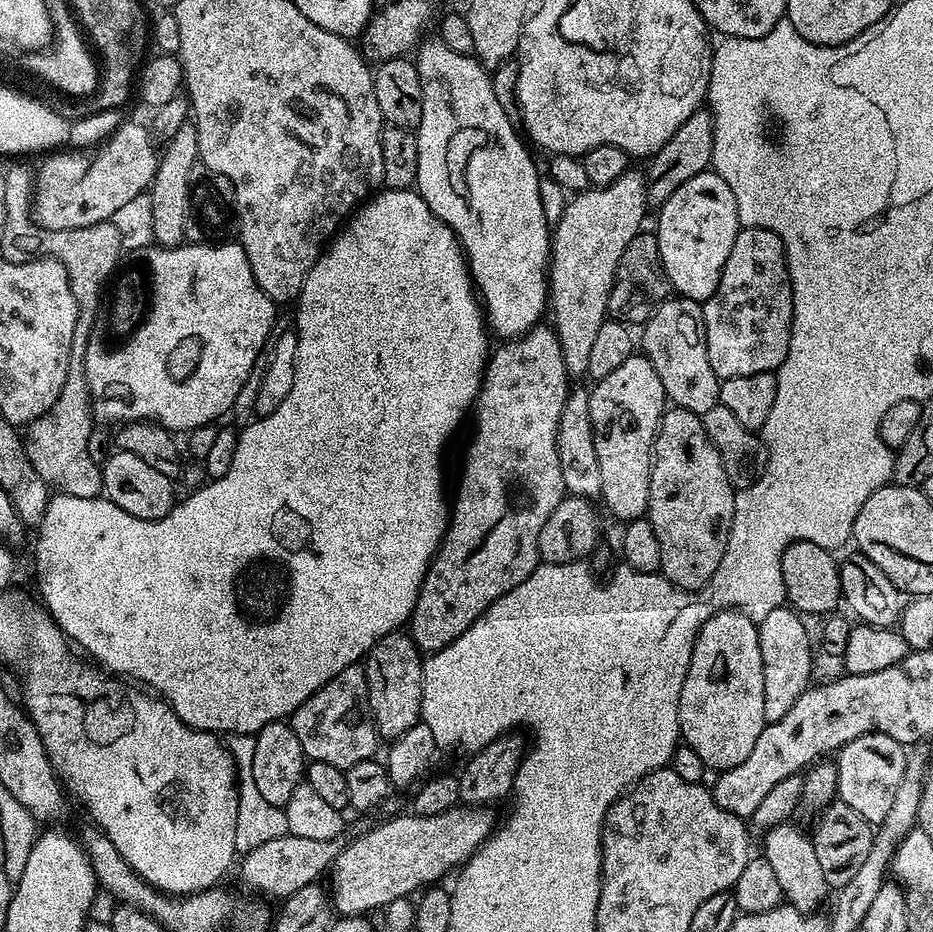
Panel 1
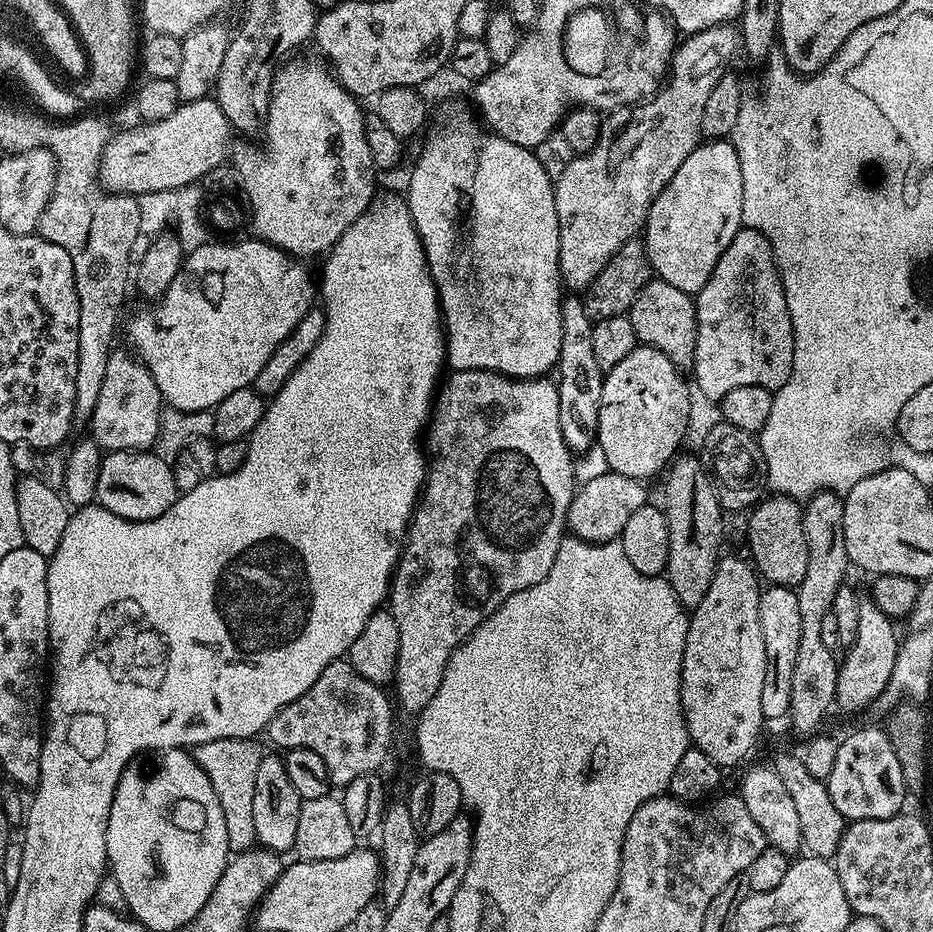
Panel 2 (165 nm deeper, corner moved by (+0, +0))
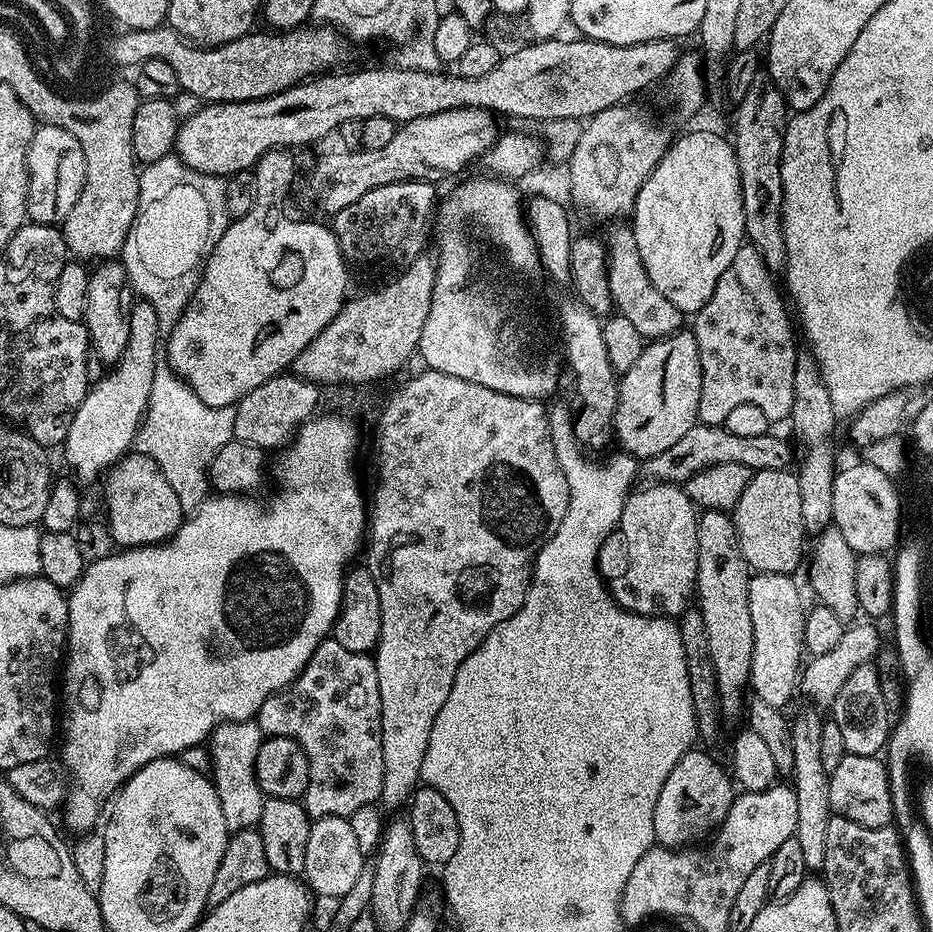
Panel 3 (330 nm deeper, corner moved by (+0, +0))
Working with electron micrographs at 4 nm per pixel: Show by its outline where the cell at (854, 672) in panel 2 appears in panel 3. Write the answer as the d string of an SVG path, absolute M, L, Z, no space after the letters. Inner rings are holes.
M871 663L858 666L846 678L842 690L834 698L830 706L830 718L842 733L842 742L846 742L846 750L850 756L876 756L885 751L890 739L890 709L883 697L880 685L881 675Z

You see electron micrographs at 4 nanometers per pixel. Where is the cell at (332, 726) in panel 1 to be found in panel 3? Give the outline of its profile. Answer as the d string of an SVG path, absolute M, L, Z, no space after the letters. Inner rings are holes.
M331 638L323 640L314 650L310 662L306 662L306 666L300 671L295 682L289 684L282 691L276 692L270 698L266 698L266 702L262 702L262 706L254 719L259 728L264 731L265 737L288 736L302 746L302 750L310 762L310 782L302 797L304 809L308 811L309 817L347 816L350 818L354 814L354 810L358 810L367 804L376 804L379 801L380 791L382 790L382 774L384 773L384 763L382 762L382 706L380 705L380 695L378 694L376 662L371 655L355 652L354 650L346 650L346 646L338 646L338 642Z

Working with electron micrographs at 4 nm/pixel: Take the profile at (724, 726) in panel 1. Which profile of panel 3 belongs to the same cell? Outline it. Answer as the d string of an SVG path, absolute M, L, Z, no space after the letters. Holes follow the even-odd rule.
M716 508L701 511L698 516L698 574L696 575L695 599L702 618L706 622L706 638L710 662L714 662L716 689L720 695L720 710L725 717L741 715L745 707L744 688L749 687L752 678L752 655L754 654L754 626L750 626L750 598L748 582L750 569L740 553L740 543L736 527L728 512L719 512Z

